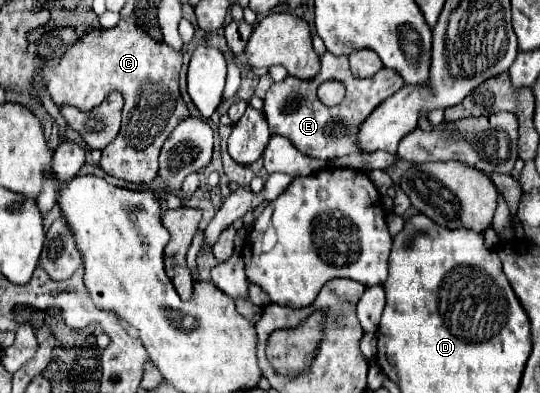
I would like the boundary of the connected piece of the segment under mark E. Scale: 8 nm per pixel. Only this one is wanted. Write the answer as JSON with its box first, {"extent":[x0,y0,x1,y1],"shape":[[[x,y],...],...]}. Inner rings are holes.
{"extent":[264,52,404,160],"shape":[[[324,52],[320,56],[320,74],[312,80],[300,80],[294,76],[284,78],[282,82],[274,82],[264,98],[264,116],[268,120],[270,132],[288,138],[302,154],[318,160],[328,160],[336,156],[360,154],[362,148],[358,144],[358,130],[362,122],[380,106],[386,98],[396,94],[404,86],[402,76],[398,76],[390,68],[382,68],[376,76],[358,80],[352,76],[348,68],[348,56],[332,56]],[[326,80],[340,80],[346,84],[346,96],[338,106],[324,106],[318,96],[318,84]]]}

